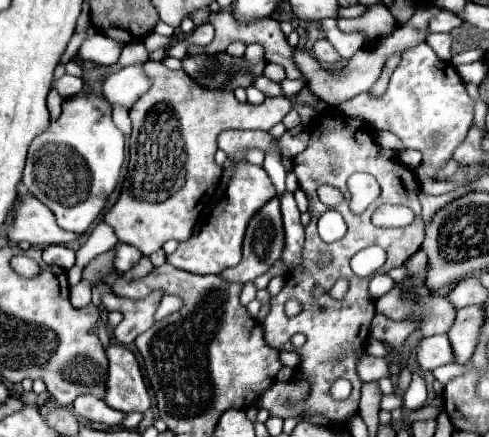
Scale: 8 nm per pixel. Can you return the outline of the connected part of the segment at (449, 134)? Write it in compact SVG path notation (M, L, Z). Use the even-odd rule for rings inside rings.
M419 42L401 54L401 62L393 70L389 88L381 98L359 94L337 110L343 116L363 118L375 130L393 132L403 142L403 148L419 150L423 162L413 170L419 182L435 178L447 160L451 160L453 150L463 142L473 124L473 100L467 96L461 76L453 64L441 62L425 42Z

